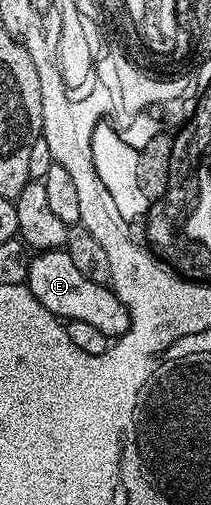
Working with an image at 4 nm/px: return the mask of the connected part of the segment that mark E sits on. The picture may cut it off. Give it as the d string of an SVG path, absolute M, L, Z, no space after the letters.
M66 250L35 252L30 261L27 289L31 291L33 298L37 298L37 302L41 302L41 306L45 306L45 310L51 312L52 316L63 322L76 320L92 324L108 338L124 336L129 330L131 325L129 310L121 302L114 287L85 278L85 274L81 274L81 270L73 266L73 258L69 258Z

